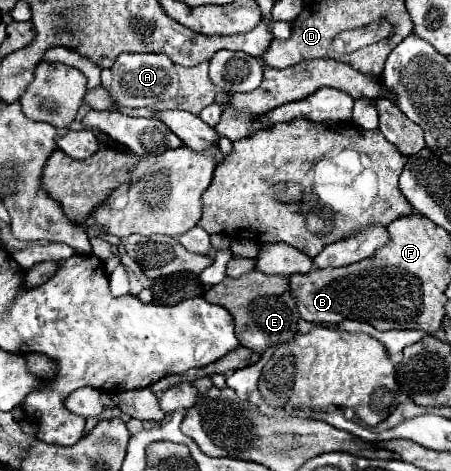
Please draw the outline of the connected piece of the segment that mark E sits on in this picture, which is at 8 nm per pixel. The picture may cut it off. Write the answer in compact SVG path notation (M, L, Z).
M255 269L239 279L225 277L221 283L213 285L203 297L215 305L225 307L231 313L239 343L255 353L263 353L267 347L287 343L297 335L299 313L295 301L289 295L287 277L265 275Z

